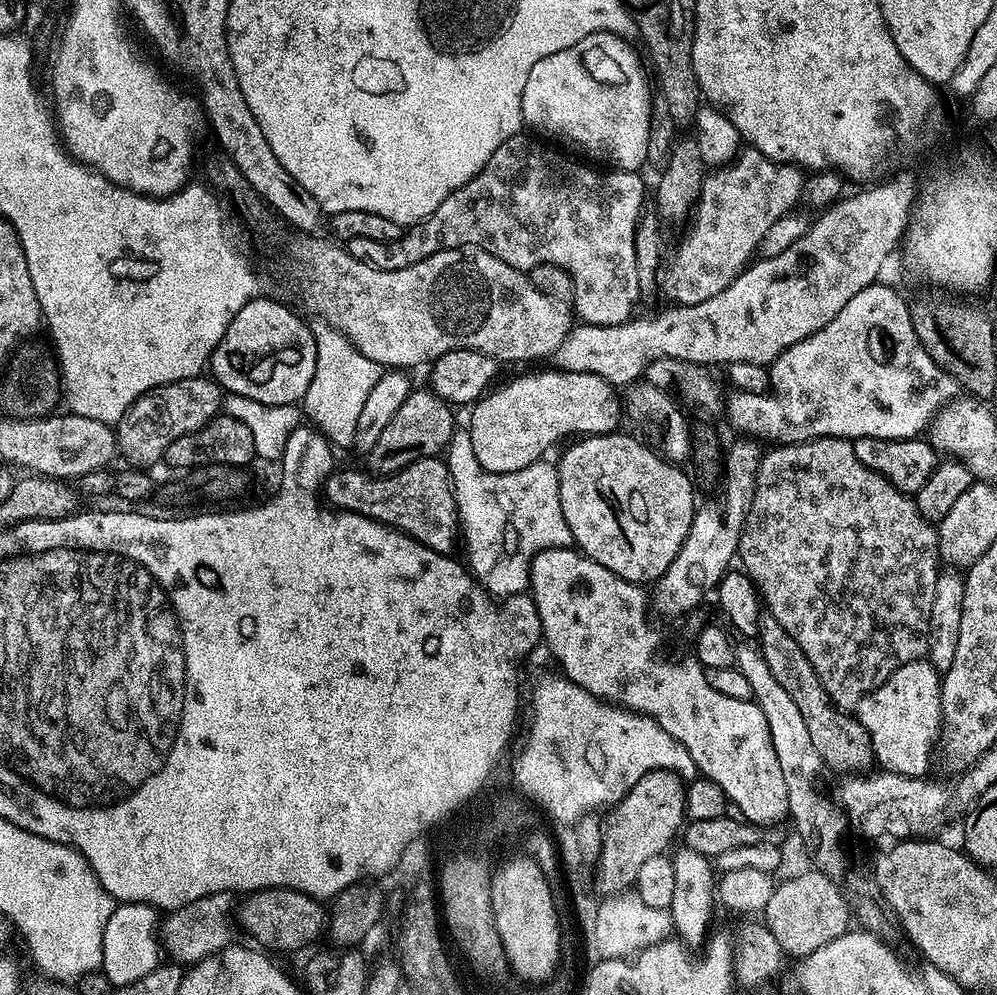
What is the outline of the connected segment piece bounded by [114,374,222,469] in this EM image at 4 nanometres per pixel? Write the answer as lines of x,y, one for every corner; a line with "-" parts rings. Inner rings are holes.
201,374
182,378
178,382
163,384
144,392
122,414
114,426
116,447
121,457
125,456
129,465
147,469
148,464
160,464
166,446
182,434
198,430
208,424
221,411
222,388
207,375

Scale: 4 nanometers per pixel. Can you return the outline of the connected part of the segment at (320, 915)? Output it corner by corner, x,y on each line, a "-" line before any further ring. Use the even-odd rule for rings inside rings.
261,888
257,892
247,893
243,897
244,901
238,904
238,924
245,928
261,949
278,948
282,952
292,952
295,948
304,948
311,940
316,940
320,936
320,931
326,928
326,908
319,899
308,896
301,892
299,888

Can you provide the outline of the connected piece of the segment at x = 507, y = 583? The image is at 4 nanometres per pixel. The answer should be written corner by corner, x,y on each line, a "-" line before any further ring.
460,426
453,431
446,449
448,477
452,479
452,493
456,499
458,528
462,533
462,544
468,551
466,567
476,581
496,598
510,598
528,588
528,570
533,556
543,548
567,548
573,543
570,526
562,514
562,504
558,494
558,474
556,464
537,462
524,469
508,473
492,473
485,470
475,458
467,427

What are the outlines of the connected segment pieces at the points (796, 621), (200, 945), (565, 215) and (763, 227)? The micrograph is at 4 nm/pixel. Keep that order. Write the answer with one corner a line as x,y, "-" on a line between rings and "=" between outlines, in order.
818,437
800,443
781,443
769,448
772,449
769,452
767,449
761,455
760,465
756,470
756,485
752,490
752,500
748,503
748,512
744,515
738,560
744,563
743,571
752,579
767,615
778,618
786,634
790,634
790,638
794,638
794,642
802,646
802,654
806,654
806,658
810,660
814,674
820,679
826,694
830,694
833,704
855,706
859,704
861,697
872,691
877,681
900,665
921,659
928,651
928,618
938,575
936,528
933,521
922,518
911,495
899,492
889,480
882,478
882,474
858,462
851,440
=
212,892
181,908
173,908
159,921
158,939
169,961
191,966
233,943
234,896
230,892
=
517,134
504,140
474,179
454,190
454,194
447,196
434,214
411,225
397,240
374,242
374,238
350,238
346,241
348,253
358,258
358,262
366,262
366,266
398,270
407,264
422,262
422,258
439,252
447,242
452,246
485,248
502,262
521,270
553,264
570,274
570,282
574,282
571,307
583,323
594,326
625,324
633,319
632,307
636,299
640,300
642,296
635,270
634,250
635,228
646,202
641,173
619,170
595,172
547,148
543,139
532,134
524,135
=
748,146
740,150
735,159
731,163
723,167
717,167
715,170
709,171
701,182
700,196
695,202
695,207
690,213
690,223
688,233
680,240
680,245
672,252
672,257
667,257
666,263
663,265
662,271
659,273
659,291
663,294
668,302
673,305
677,304
701,304
706,302
706,298
714,298
714,294
722,294
722,290
726,290
726,286
730,286
734,282
734,278
740,275
749,264
753,263
754,257
757,255
760,243
762,242
762,234
766,234
766,230
770,230
770,226
774,226
774,222
778,222
778,218
787,215
797,207
800,191
804,188
805,173
797,168
794,164
777,164
766,154
762,154
754,147

